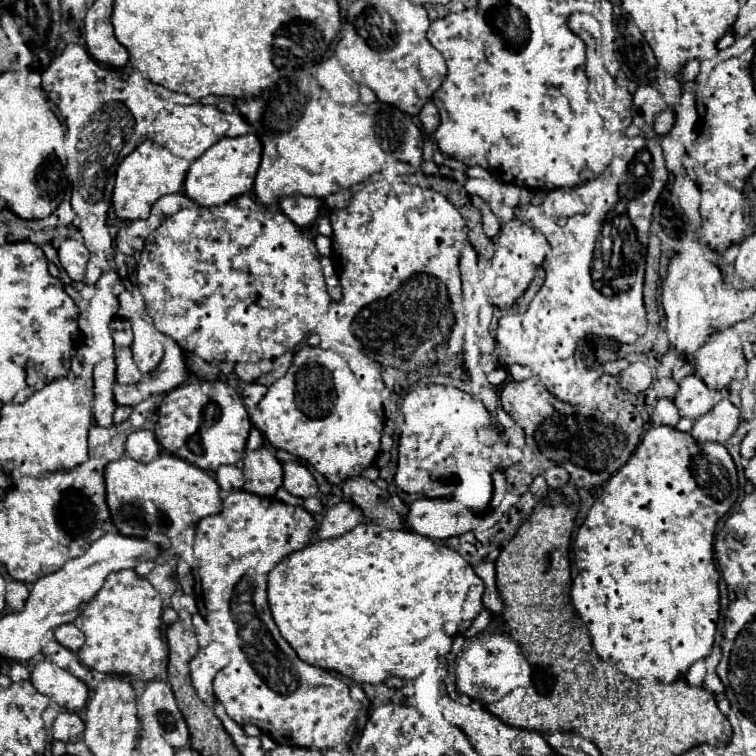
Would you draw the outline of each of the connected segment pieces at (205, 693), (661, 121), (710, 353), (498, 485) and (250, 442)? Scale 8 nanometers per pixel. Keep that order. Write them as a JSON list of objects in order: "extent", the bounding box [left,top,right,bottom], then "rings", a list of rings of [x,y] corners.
[{"extent":[191,642,229,706],"rings":[[[211,642],[209,646],[203,646],[199,654],[191,660],[191,680],[197,690],[197,696],[207,704],[213,706],[215,694],[213,694],[213,678],[219,670],[223,670],[229,664],[229,654],[223,644]]]},{"extent":[653,110,673,134],"rings":[[[661,110],[661,114],[657,114],[657,118],[653,118],[653,132],[655,134],[667,134],[673,126],[673,112],[671,110]]]},{"extent":[695,328,745,390],"rings":[[[725,328],[711,334],[695,356],[695,370],[713,390],[727,386],[733,378],[743,380],[745,358],[739,332],[735,328]]]},{"extent":[493,470,507,506],"rings":[[[501,470],[493,472],[493,506],[499,504],[501,496],[505,496],[507,492],[507,484],[505,484],[505,476]]]},{"extent":[245,426,263,452],"rings":[[[249,426],[249,438],[247,438],[247,442],[245,442],[245,450],[247,450],[247,452],[249,452],[249,450],[257,450],[257,448],[261,446],[261,442],[263,442],[261,432],[259,432],[255,426]]]}]

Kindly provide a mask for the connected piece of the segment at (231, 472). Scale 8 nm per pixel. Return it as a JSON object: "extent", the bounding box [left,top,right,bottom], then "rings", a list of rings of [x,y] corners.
{"extent":[217,466,241,490],"rings":[[[219,466],[217,468],[217,484],[223,490],[233,490],[241,486],[241,470],[237,466]]]}

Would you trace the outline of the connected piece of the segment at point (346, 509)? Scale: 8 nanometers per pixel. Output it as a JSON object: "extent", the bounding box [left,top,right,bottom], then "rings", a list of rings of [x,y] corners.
{"extent":[317,502,359,540],"rings":[[[337,502],[335,506],[331,506],[321,524],[319,524],[319,530],[317,530],[317,538],[319,540],[325,540],[325,538],[335,538],[335,536],[341,536],[349,530],[355,528],[355,524],[359,522],[359,508],[353,506],[351,502]]]}

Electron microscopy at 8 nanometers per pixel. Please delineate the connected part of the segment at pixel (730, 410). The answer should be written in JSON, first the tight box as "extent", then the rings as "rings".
{"extent":[689,396,739,442],"rings":[[[723,396],[723,400],[713,406],[709,412],[693,420],[693,426],[689,428],[689,434],[695,440],[715,440],[715,442],[725,442],[735,430],[739,422],[739,408]]]}

